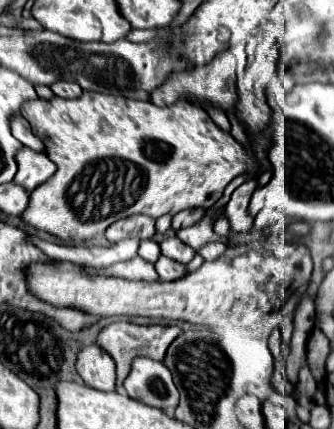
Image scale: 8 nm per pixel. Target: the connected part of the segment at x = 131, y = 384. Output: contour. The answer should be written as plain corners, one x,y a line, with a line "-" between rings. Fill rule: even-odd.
145,356
135,358
125,380
125,388
131,398
165,412
171,412
171,408
175,408
179,402
179,392
171,370
167,370
163,360

